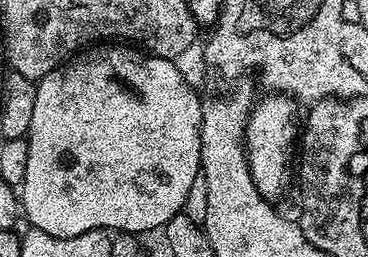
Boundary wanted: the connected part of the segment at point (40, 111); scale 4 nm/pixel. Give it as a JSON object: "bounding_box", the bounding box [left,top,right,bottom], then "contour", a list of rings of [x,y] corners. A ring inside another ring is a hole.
{"bounding_box":[19,44,202,238],"contour":[[[97,44],[92,48],[86,49],[84,52],[78,53],[76,56],[68,59],[60,68],[52,70],[47,77],[37,82],[37,95],[35,96],[35,113],[31,115],[31,128],[27,135],[29,151],[27,152],[27,176],[23,176],[19,187],[19,197],[21,199],[21,208],[24,217],[29,217],[28,225],[35,229],[41,229],[47,232],[47,236],[59,236],[66,238],[67,236],[83,236],[83,232],[91,232],[92,230],[107,230],[110,232],[120,232],[122,234],[131,234],[136,236],[143,235],[144,230],[160,231],[166,226],[169,220],[175,215],[182,213],[186,209],[185,201],[189,198],[189,193],[193,190],[193,185],[198,185],[199,175],[201,173],[201,104],[202,95],[197,95],[193,91],[193,86],[187,79],[181,75],[181,70],[177,67],[176,61],[168,58],[159,58],[155,54],[142,52],[140,49],[134,48],[129,44]]]}

